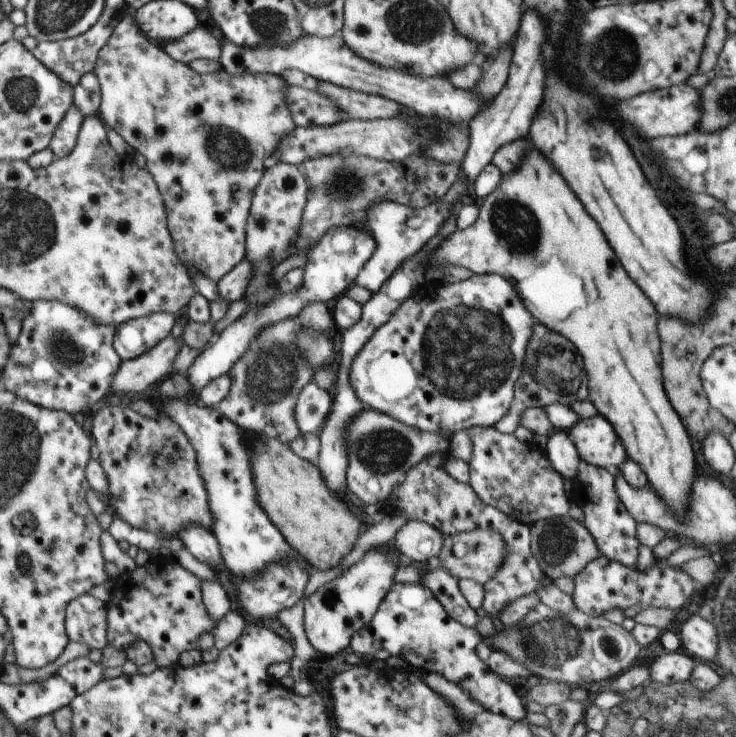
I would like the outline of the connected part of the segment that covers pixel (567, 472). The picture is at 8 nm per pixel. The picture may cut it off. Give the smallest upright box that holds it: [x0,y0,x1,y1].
[544,430,581,481]

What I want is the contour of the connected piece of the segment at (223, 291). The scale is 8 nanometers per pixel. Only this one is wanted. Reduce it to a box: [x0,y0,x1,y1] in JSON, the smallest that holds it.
[217,258,253,303]

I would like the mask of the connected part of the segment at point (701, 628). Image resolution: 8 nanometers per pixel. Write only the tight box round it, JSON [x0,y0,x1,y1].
[680,613,718,666]

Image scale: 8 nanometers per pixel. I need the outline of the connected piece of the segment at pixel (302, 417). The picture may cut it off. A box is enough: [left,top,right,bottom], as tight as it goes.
[295,381,333,434]

